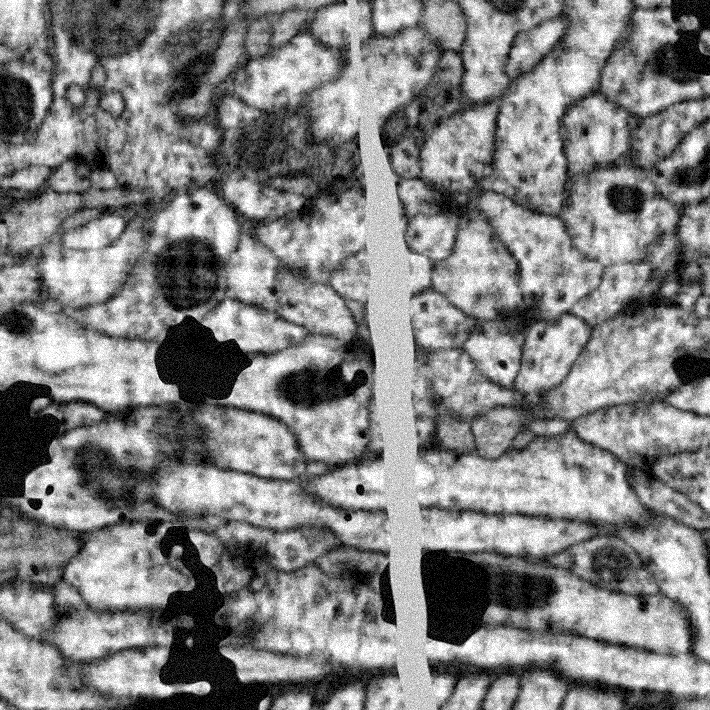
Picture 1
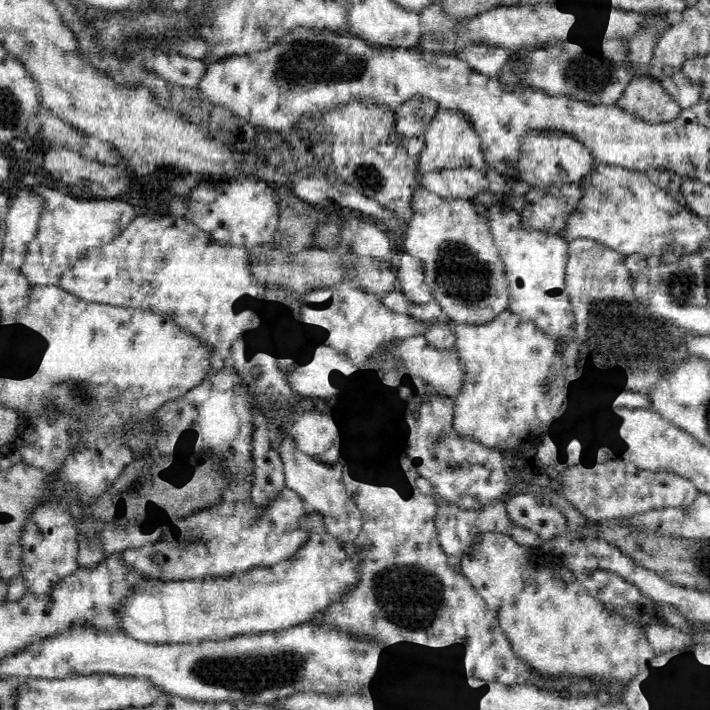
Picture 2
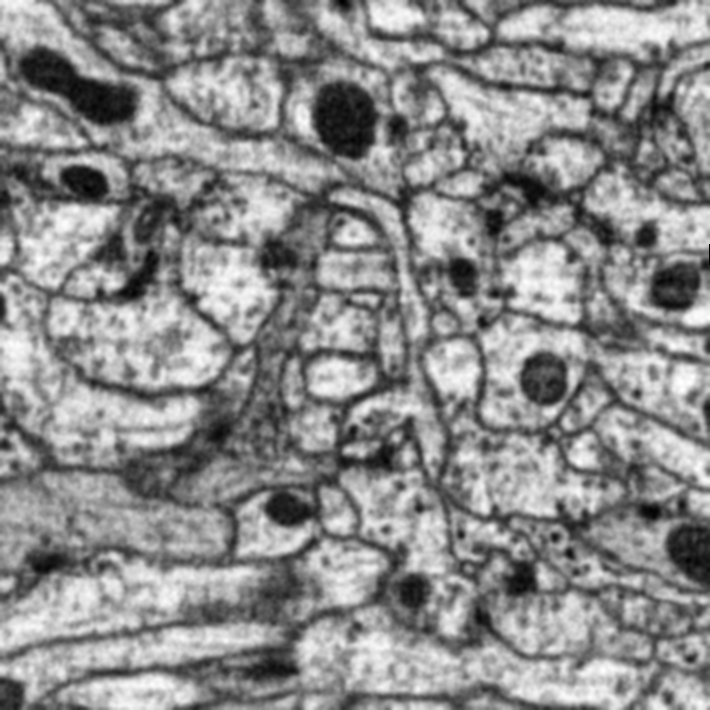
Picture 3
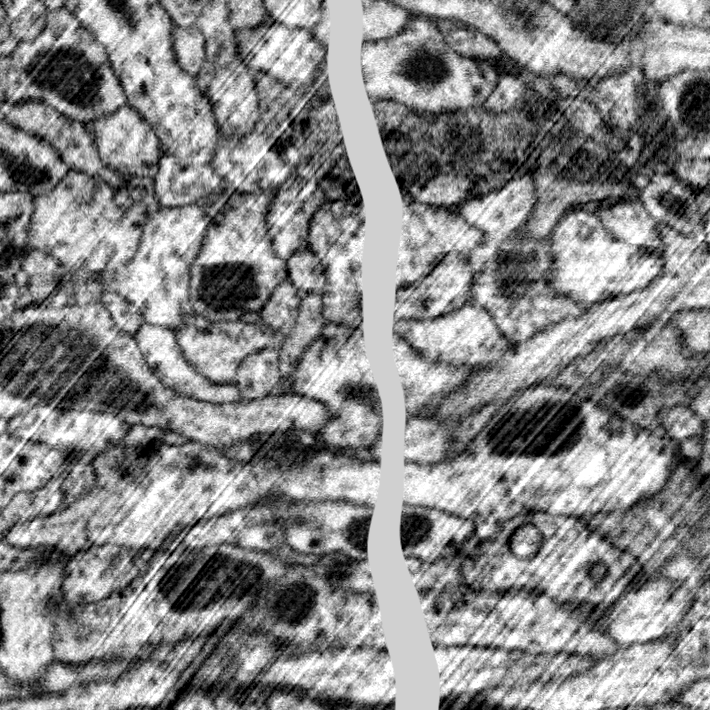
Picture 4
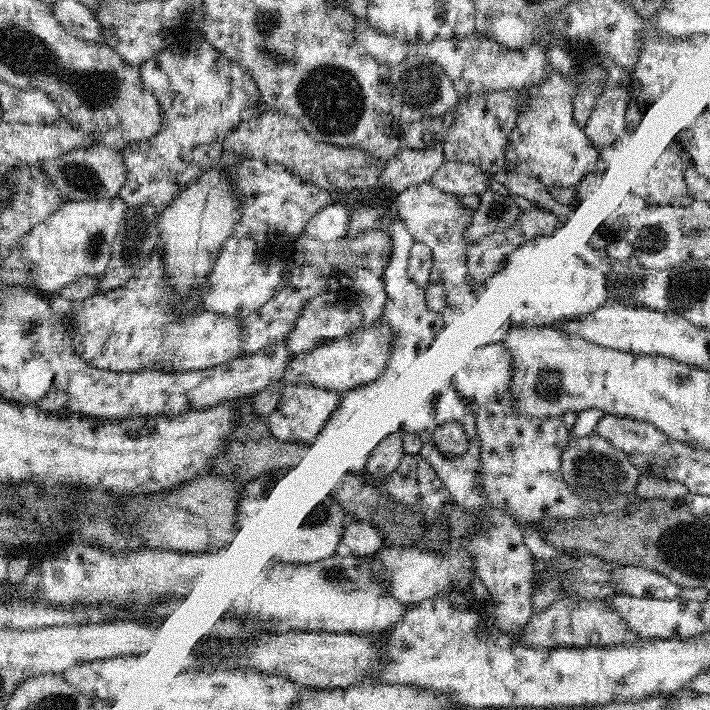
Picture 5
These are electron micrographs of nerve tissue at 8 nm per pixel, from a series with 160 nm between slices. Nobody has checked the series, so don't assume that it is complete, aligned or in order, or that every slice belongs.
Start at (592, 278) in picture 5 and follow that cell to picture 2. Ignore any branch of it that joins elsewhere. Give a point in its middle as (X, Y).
(534, 263)

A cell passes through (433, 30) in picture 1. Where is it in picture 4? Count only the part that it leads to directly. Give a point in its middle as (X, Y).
(247, 9)

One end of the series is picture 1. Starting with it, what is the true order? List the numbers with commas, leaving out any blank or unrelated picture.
1, 4, 2, 3, 5

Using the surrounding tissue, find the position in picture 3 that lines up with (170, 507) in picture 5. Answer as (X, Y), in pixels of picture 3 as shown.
(187, 521)

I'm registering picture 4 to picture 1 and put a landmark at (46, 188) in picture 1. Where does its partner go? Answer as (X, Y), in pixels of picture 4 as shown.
(666, 184)

